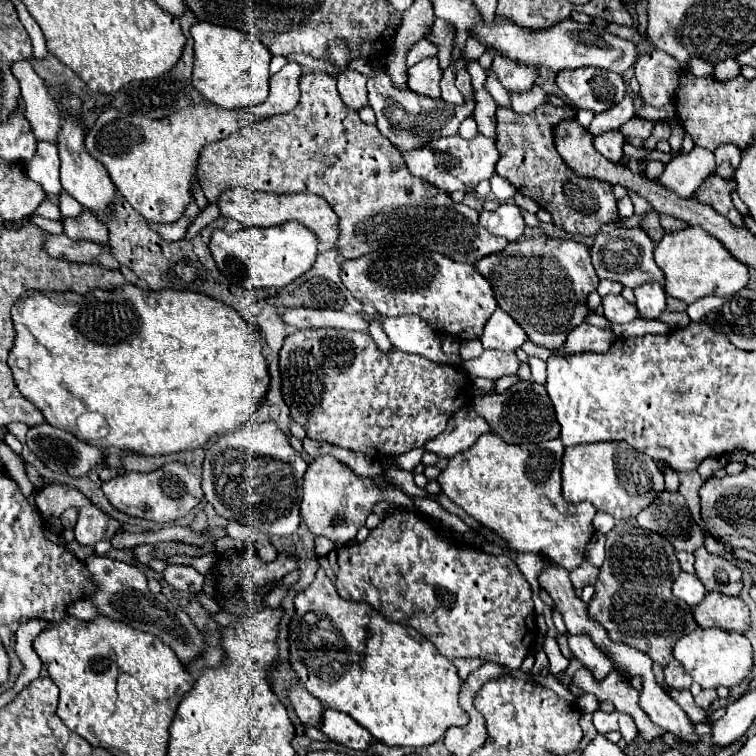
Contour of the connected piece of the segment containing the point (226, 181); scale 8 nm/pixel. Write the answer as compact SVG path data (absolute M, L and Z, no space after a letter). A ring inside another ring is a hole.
M325 72L305 74L299 80L301 100L289 114L265 118L263 122L243 128L225 140L211 142L199 156L199 182L209 202L215 202L221 192L233 186L245 186L257 192L271 194L297 194L311 192L323 196L333 212L339 216L339 240L337 252L343 260L353 260L369 254L377 248L393 244L419 244L449 256L455 262L475 264L479 258L499 252L507 246L507 240L489 234L479 224L479 214L465 206L455 204L449 194L435 190L425 180L409 174L397 148L377 130L375 124L365 124L357 112L347 108L335 88L335 78Z

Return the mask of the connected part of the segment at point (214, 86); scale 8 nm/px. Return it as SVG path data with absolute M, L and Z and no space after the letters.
M197 22L191 28L191 36L195 42L193 88L205 98L205 102L235 110L261 104L267 98L271 54L257 36L225 26L213 26L209 22Z

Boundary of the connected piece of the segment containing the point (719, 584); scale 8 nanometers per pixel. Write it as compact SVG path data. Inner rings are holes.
M705 546L693 552L695 556L695 574L705 584L707 590L719 590L729 596L737 596L743 588L741 570L733 566L723 556L715 556L705 550Z

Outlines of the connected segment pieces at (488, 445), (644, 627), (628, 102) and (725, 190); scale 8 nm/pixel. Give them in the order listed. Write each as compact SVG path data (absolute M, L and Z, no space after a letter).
M485 432L479 436L473 448L467 448L465 452L459 452L457 456L451 456L447 460L447 468L441 470L437 482L451 502L461 506L477 522L495 530L501 538L507 540L507 544L513 550L535 552L547 556L551 562L559 564L565 570L573 570L585 560L585 546L595 532L591 522L597 510L589 502L583 504L565 502L565 498L561 496L561 480L559 480L561 456L563 456L563 444L559 438L541 444L507 444L493 432Z
M617 522L607 534L605 550L607 560L599 568L601 574L595 584L595 596L589 602L589 616L603 624L613 642L643 650L653 662L661 664L665 670L665 682L671 688L689 688L693 678L673 658L671 648L685 632L691 632L697 622L693 620L691 606L671 592L673 578L681 572L673 546L649 530L637 528L629 522Z
M627 94L621 104L601 112L601 114L595 114L595 120L591 122L591 126L587 128L589 134L597 136L597 134L603 134L603 132L609 132L609 130L617 130L621 124L625 124L625 120L629 120L633 116L633 98Z
M711 174L693 194L695 200L705 202L709 206L713 206L719 214L723 214L725 218L729 218L733 224L745 228L745 220L743 216L735 210L733 200L731 200L731 192L735 190L735 182L727 182L723 178L719 178L717 174Z

